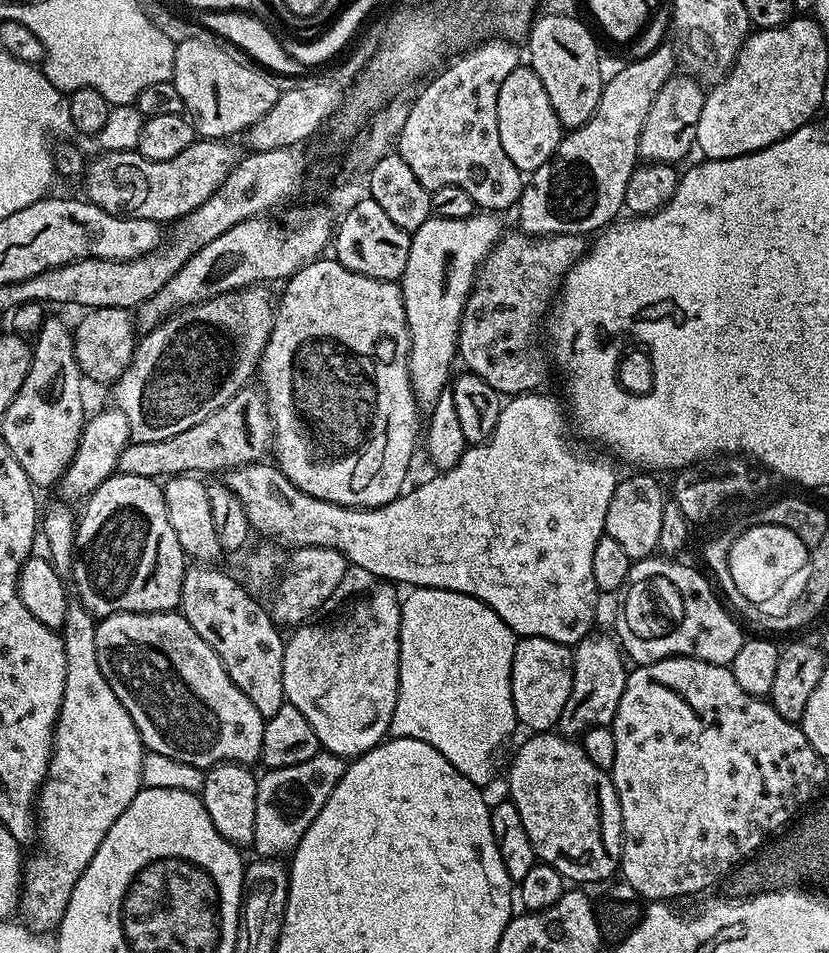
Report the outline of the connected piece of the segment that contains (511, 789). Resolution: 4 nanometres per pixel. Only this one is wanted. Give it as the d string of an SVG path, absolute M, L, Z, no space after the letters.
M559 731L538 732L527 738L529 740L517 750L508 768L507 795L522 817L526 834L530 834L537 861L549 864L565 881L572 883L573 880L576 886L596 884L599 880L608 880L612 875L617 875L624 827L611 775L605 769L594 766L575 739L561 736Z

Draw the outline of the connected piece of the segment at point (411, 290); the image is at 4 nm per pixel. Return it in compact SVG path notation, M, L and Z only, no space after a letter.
M477 210L466 218L438 218L431 215L426 222L422 222L422 226L418 226L416 232L411 233L410 258L406 258L406 270L398 283L410 334L410 382L416 406L421 413L428 414L434 406L438 406L438 398L442 398L453 379L452 363L456 364L458 360L460 323L467 306L467 298L471 294L480 265L487 259L491 249L496 247L502 235L500 220L496 216L499 215L488 210Z

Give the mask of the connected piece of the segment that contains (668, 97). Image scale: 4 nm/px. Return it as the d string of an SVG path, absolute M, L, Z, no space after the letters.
M673 74L657 92L646 114L638 138L639 159L653 164L675 165L688 151L693 151L696 142L696 123L702 118L705 89L699 80L687 74Z

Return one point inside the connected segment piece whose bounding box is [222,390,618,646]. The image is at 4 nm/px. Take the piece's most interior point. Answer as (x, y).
(514, 523)

